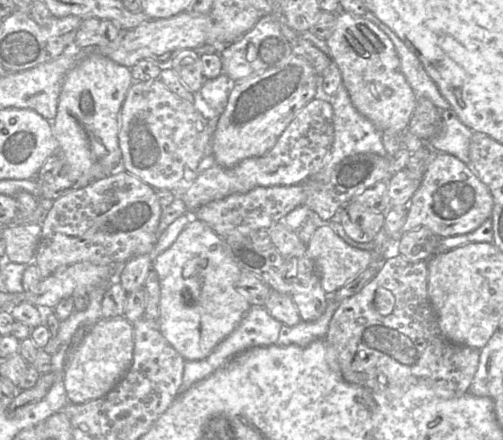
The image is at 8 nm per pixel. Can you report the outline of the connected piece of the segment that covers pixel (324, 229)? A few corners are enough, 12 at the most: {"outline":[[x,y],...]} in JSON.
{"outline":[[329,226],[306,244],[329,296],[375,264],[375,253],[346,244]]}

